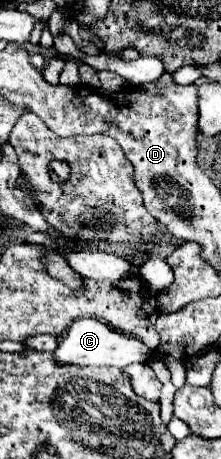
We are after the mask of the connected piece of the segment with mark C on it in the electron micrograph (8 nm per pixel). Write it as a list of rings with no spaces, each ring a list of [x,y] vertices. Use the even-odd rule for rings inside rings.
[[[77,319],[67,335],[63,337],[63,341],[59,343],[59,347],[55,349],[55,361],[59,365],[81,365],[81,367],[127,367],[133,363],[145,363],[149,359],[151,351],[149,347],[135,339],[135,337],[127,337],[119,331],[115,331],[113,327],[97,321],[97,319]]]

